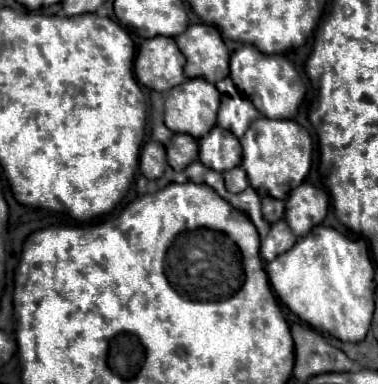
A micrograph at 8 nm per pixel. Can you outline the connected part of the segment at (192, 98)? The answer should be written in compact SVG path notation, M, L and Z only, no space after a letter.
M185 80L165 94L165 126L203 138L217 122L219 90L207 80Z

